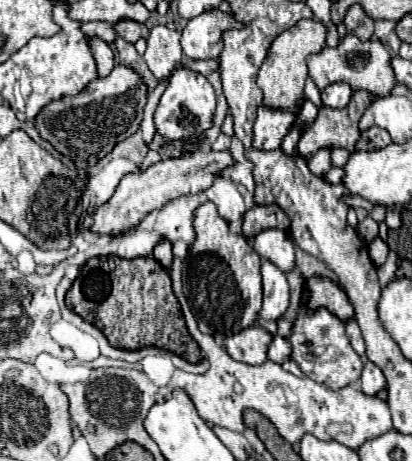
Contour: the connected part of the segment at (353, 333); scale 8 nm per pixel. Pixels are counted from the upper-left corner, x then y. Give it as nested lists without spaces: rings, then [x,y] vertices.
[[[354,319],[346,321],[346,335],[348,335],[348,339],[350,339],[350,343],[352,343],[354,351],[358,351],[358,355],[360,355],[360,357],[364,357],[364,351],[366,351],[366,347],[364,347],[362,333],[360,333],[360,329],[358,329],[358,323],[356,323]]]

